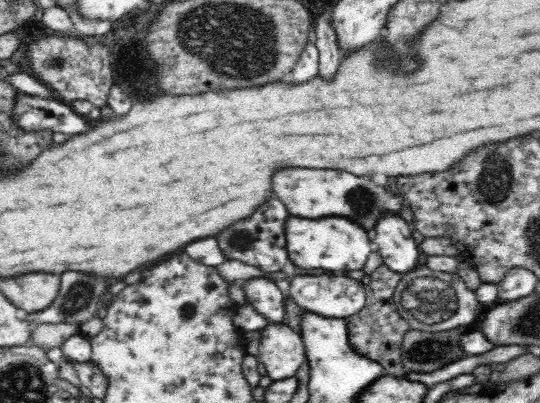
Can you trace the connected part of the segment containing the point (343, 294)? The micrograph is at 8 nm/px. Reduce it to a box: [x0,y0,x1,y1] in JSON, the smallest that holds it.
[288,272,366,319]

